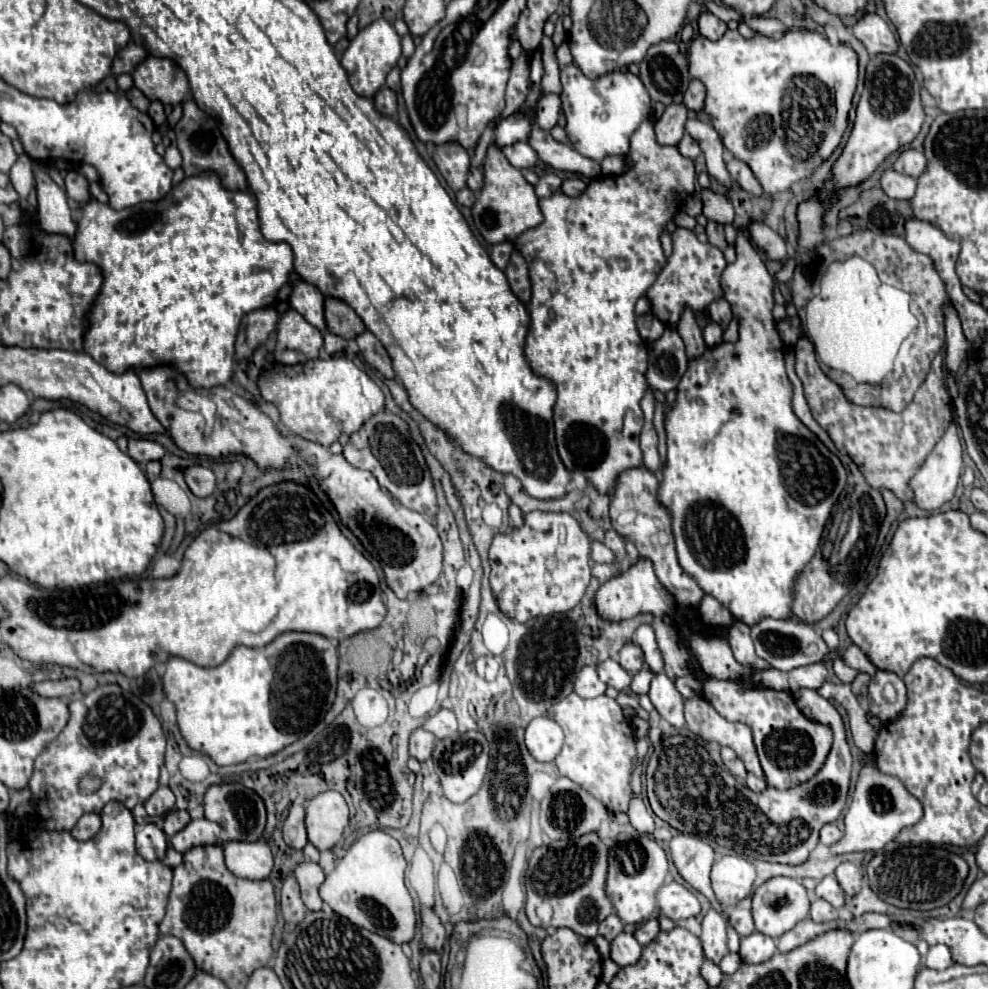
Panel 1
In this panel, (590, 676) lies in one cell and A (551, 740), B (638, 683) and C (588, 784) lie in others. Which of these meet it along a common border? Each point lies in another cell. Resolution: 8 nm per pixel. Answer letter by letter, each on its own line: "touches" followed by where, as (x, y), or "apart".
A: apart
B: apart
C: touches (586, 697)

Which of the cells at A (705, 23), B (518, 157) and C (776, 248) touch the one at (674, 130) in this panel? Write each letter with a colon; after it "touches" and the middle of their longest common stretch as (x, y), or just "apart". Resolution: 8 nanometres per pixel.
A: apart
B: apart
C: apart

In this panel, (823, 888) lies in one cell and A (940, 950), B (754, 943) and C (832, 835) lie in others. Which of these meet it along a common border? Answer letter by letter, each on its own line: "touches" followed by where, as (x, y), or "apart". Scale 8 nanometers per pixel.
A: apart
B: apart
C: apart

